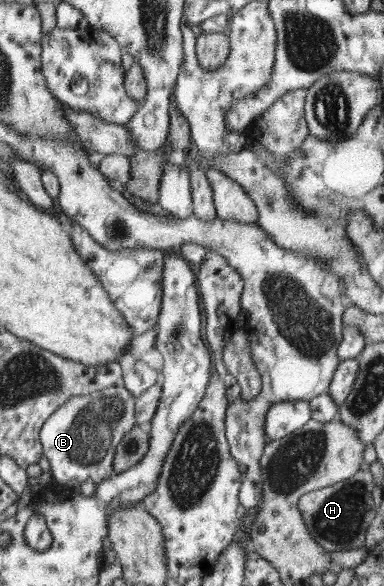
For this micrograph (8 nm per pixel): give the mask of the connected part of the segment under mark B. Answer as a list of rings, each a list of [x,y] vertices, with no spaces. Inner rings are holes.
[[[119,386],[74,396],[43,424],[39,432],[43,456],[50,462],[52,479],[69,489],[84,482],[100,484],[114,470],[115,452],[126,433],[134,428],[134,395]]]

